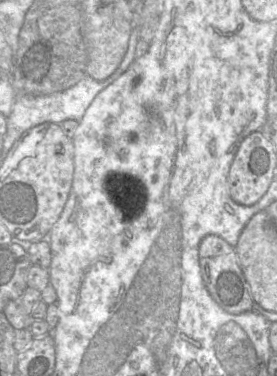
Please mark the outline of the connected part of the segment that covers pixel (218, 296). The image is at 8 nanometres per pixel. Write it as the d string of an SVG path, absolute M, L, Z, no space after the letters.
M207 235L199 244L199 264L201 276L208 292L222 309L231 314L252 310L254 300L234 247L220 236Z

